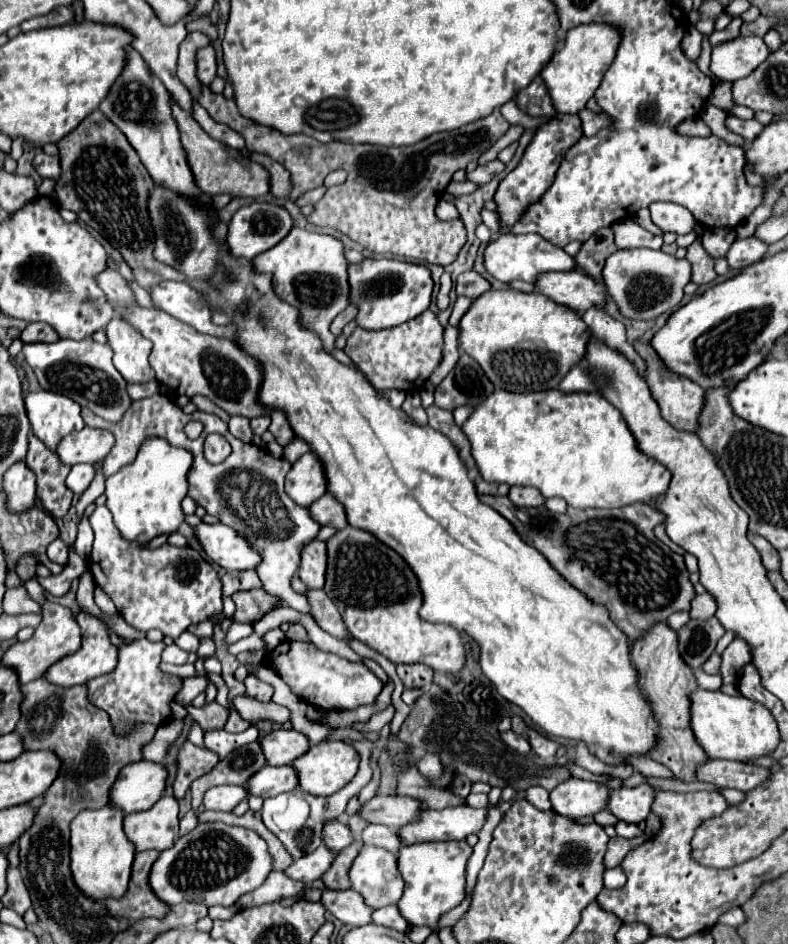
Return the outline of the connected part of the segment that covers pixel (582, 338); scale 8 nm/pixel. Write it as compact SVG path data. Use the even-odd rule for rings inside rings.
M489 290L481 294L459 322L461 348L479 362L495 388L507 392L555 390L573 364L587 354L591 338L583 318L547 296L517 290Z

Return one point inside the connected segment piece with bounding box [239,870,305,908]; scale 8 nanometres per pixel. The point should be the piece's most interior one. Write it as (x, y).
(277, 886)

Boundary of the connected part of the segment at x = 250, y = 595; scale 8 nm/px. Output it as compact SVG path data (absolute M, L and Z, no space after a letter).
M247 590L247 592L235 592L233 596L235 602L235 614L233 620L239 622L257 622L263 618L269 608L273 610L273 604L277 602L275 596L269 596L265 590Z

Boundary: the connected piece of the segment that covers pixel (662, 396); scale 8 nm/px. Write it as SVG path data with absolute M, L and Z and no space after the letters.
M635 342L635 350L645 358L647 362L647 384L649 384L649 390L653 394L653 398L657 400L659 408L661 408L661 416L677 430L685 430L685 432L697 432L697 420L699 420L699 414L701 414L701 408L703 408L703 402L705 402L705 390L699 388L697 384L693 384L691 380L687 378L681 378L673 372L669 372L659 356L655 354L655 350L647 344L647 342Z

